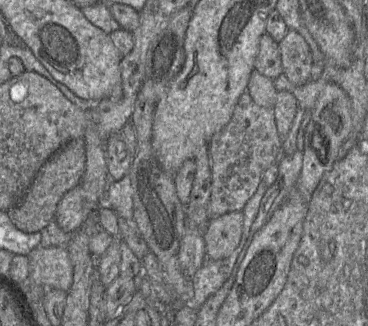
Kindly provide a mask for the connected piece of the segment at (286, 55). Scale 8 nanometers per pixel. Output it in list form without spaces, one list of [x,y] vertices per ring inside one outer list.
[[[288,29],[279,42],[283,74],[293,86],[300,86],[311,79],[312,55],[304,37]]]

